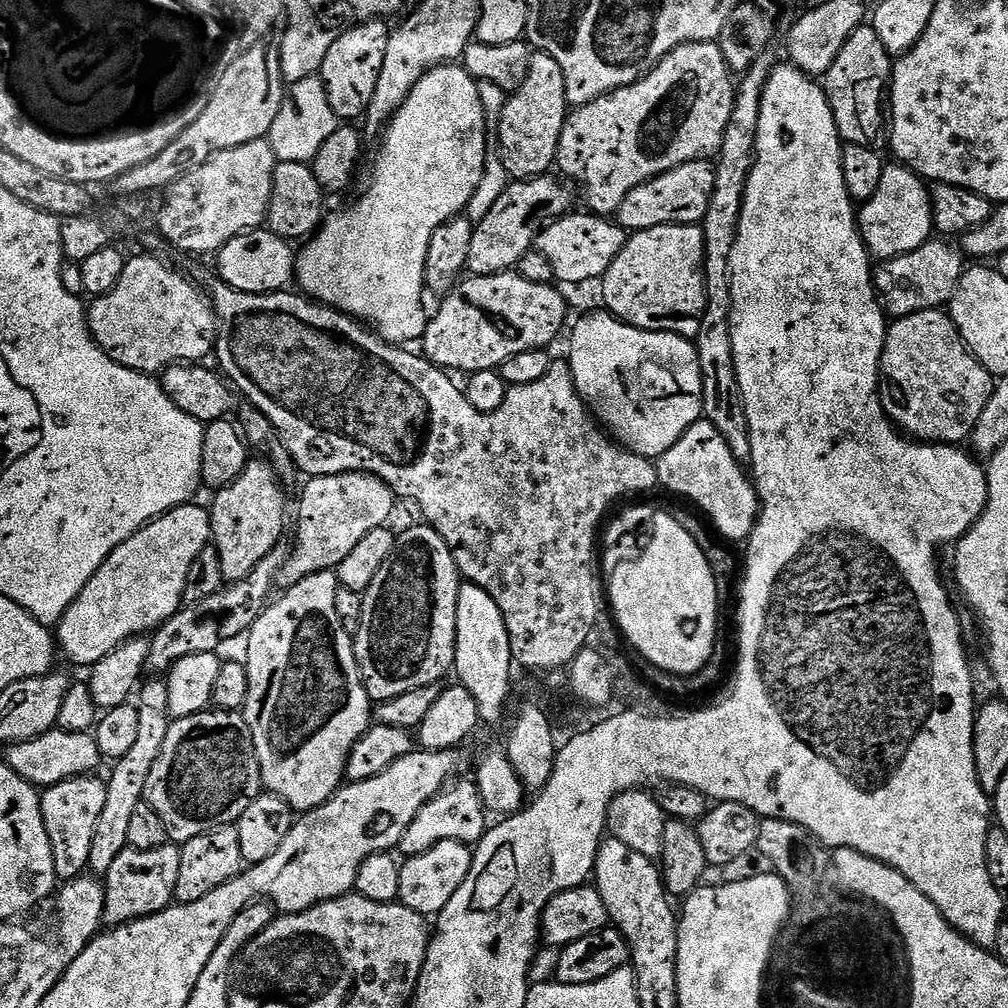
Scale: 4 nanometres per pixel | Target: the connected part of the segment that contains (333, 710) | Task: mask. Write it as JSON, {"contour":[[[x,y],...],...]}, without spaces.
{"contour":[[[335,571],[308,576],[287,589],[281,600],[273,599],[246,633],[248,693],[242,715],[246,726],[250,726],[250,734],[254,734],[260,783],[284,799],[296,814],[321,808],[340,791],[346,780],[350,754],[374,723],[374,701],[368,696],[356,661],[353,633],[345,630],[342,618],[338,618],[337,587]]]}

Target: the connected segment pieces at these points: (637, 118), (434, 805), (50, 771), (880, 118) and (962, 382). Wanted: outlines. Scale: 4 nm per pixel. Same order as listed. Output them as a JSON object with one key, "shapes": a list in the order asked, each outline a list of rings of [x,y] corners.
{"shapes":[[[[707,40],[678,46],[630,86],[622,86],[594,102],[573,107],[562,126],[555,167],[561,168],[559,171],[569,181],[580,183],[589,213],[615,217],[618,206],[622,206],[622,198],[626,198],[634,186],[642,186],[642,182],[666,174],[666,170],[674,170],[674,166],[695,160],[711,161],[719,156],[722,138],[726,138],[726,128],[730,126],[730,114],[734,114],[736,89],[734,73],[729,70],[719,43]]],[[[460,778],[449,783],[443,792],[439,792],[433,800],[426,802],[426,806],[422,806],[422,810],[418,810],[414,822],[406,826],[406,834],[402,834],[400,839],[398,852],[401,857],[426,854],[426,850],[438,846],[438,842],[453,840],[469,846],[480,843],[480,839],[490,827],[490,816],[484,807],[482,794],[478,790],[475,779],[464,779]]],[[[59,730],[43,732],[40,736],[35,736],[33,740],[23,740],[17,744],[7,745],[6,752],[8,752],[6,753],[8,765],[22,778],[26,778],[26,782],[35,784],[37,789],[40,790],[54,786],[58,782],[66,782],[75,776],[95,773],[96,767],[102,763],[100,747],[92,732],[62,732]]],[[[861,26],[846,38],[834,66],[822,78],[838,134],[844,144],[884,150],[890,144],[890,85],[894,57],[882,46],[882,38],[871,26]]],[[[931,308],[901,316],[888,324],[880,359],[880,405],[901,433],[929,444],[963,445],[976,429],[978,418],[982,418],[993,387],[994,377],[974,358],[947,311]]]]}

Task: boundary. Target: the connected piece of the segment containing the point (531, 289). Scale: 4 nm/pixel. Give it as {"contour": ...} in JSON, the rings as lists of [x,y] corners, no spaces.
{"contour":[[[516,270],[489,276],[469,275],[441,299],[444,301],[441,302],[440,309],[429,319],[428,329],[422,337],[423,355],[449,373],[471,374],[499,369],[506,358],[514,358],[514,354],[522,354],[522,350],[547,349],[548,344],[559,338],[564,323],[565,328],[569,323],[568,304],[559,290],[561,291],[559,287],[552,284],[530,282],[530,278],[522,278]]]}

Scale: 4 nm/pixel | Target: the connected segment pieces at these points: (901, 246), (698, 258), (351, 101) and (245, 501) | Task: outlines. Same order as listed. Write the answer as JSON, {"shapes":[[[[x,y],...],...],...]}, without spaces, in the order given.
{"shapes":[[[[899,162],[885,163],[882,182],[874,190],[874,198],[863,201],[858,208],[860,236],[869,256],[877,261],[892,260],[895,256],[910,254],[934,236],[932,193],[924,177]]],[[[667,224],[631,233],[602,278],[603,307],[643,332],[673,332],[695,338],[706,310],[704,229],[700,224]]],[[[377,18],[348,28],[338,42],[330,46],[322,62],[318,75],[326,86],[330,110],[334,110],[337,121],[356,122],[368,111],[370,98],[374,98],[374,86],[378,86],[378,74],[382,74],[382,61],[386,58],[390,28],[384,24],[387,23]]],[[[249,459],[246,470],[225,488],[219,489],[210,503],[212,544],[222,562],[222,574],[228,584],[244,580],[258,562],[274,550],[284,537],[284,492],[282,481],[267,459]]]]}

